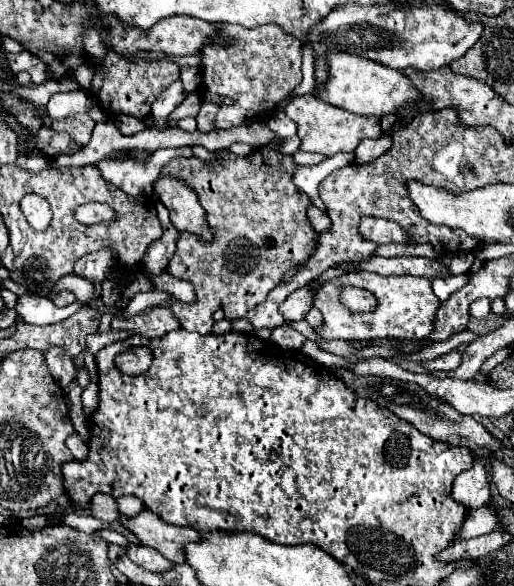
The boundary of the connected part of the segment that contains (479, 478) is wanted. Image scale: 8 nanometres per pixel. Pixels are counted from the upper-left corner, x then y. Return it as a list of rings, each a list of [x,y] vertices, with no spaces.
[[[475,457],[475,463],[471,469],[463,471],[453,485],[453,497],[471,507],[483,507],[491,499],[491,489],[489,489],[489,461],[485,457]]]

